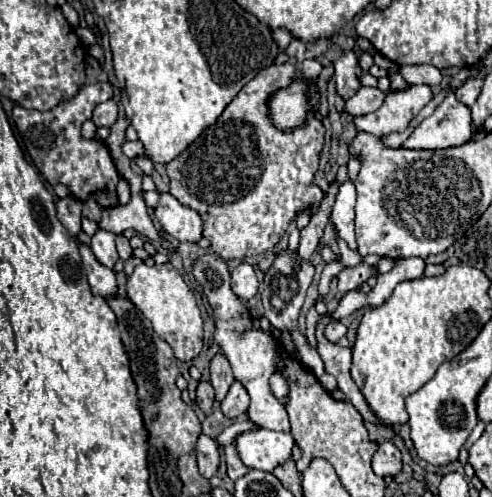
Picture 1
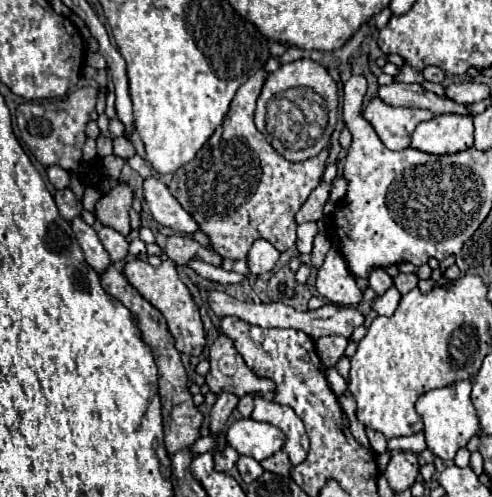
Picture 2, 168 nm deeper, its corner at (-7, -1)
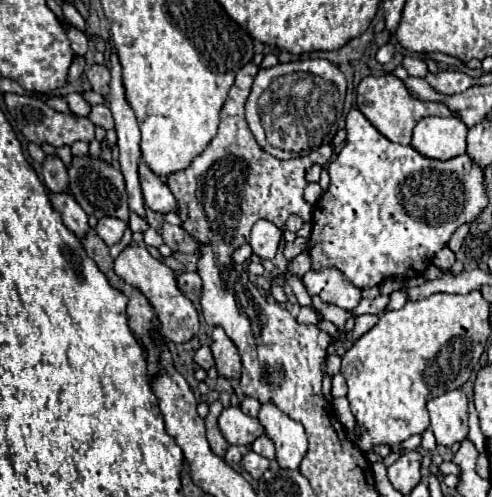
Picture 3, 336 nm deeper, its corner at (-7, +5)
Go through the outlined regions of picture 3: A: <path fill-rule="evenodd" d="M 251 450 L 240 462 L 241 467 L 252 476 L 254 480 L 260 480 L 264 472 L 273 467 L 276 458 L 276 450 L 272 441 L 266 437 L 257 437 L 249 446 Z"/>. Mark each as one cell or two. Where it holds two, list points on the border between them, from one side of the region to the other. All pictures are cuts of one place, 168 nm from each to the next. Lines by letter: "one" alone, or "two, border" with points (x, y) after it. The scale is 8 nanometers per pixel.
A: two, border (251, 450), (265, 456), (273, 463)

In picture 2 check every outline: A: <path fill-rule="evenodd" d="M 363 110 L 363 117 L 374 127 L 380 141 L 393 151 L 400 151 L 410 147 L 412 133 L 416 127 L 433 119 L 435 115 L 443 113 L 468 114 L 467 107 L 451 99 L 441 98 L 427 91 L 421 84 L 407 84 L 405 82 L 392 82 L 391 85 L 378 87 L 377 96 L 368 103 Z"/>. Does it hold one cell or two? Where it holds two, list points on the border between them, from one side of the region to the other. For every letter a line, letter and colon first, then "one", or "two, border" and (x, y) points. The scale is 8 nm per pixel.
A: two, border (377, 95), (391, 106), (427, 108), (434, 115)

